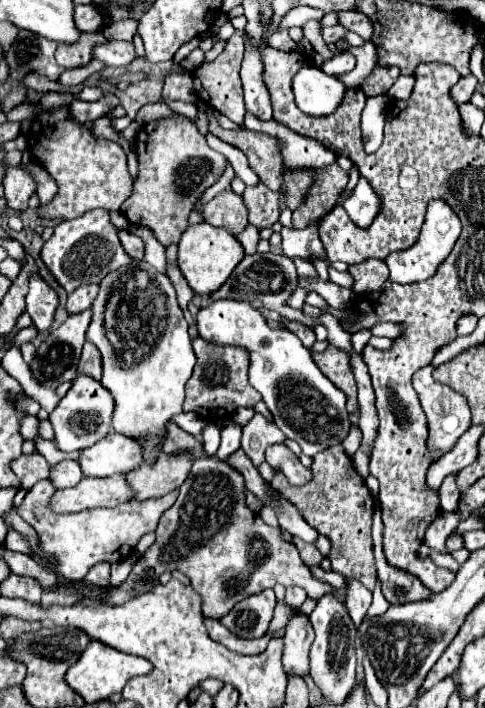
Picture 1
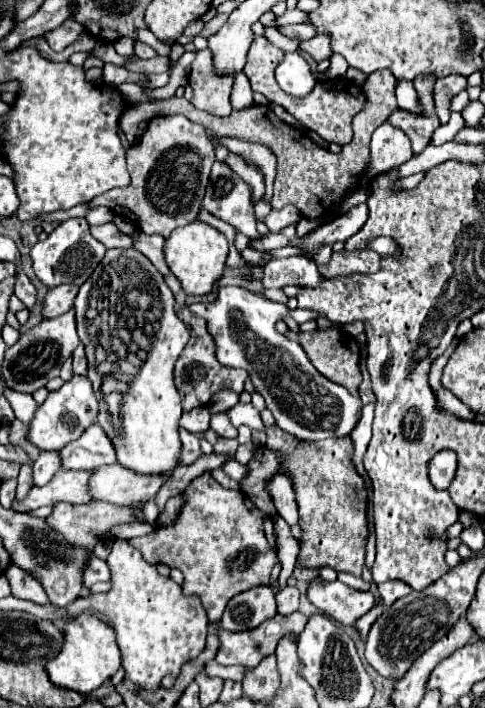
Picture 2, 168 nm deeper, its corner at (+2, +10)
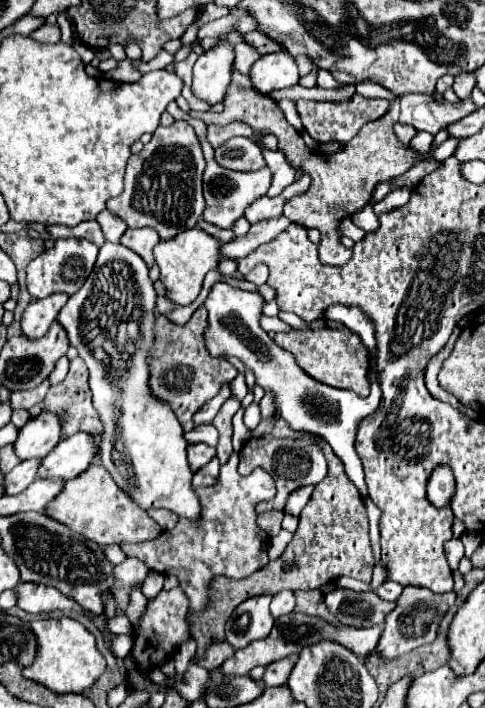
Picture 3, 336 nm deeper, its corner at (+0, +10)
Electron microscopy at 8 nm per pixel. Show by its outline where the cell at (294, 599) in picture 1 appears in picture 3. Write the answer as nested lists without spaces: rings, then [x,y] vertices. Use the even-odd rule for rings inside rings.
[[[282,590],[274,596],[272,604],[270,604],[270,612],[274,614],[274,618],[280,618],[284,614],[290,614],[294,612],[294,606],[296,606],[296,598],[294,598],[294,592],[292,590]]]

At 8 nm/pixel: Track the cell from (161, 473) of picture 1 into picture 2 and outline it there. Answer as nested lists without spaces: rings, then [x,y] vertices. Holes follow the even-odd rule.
[[[110,464],[92,472],[88,480],[88,492],[96,502],[112,502],[116,506],[132,508],[134,522],[146,522],[144,506],[156,496],[162,484],[162,476],[140,476],[132,470],[124,470],[120,464]]]

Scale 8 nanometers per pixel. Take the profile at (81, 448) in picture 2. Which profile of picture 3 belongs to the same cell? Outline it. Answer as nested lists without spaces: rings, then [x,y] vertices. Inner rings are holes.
[[[88,432],[66,436],[42,462],[40,478],[76,478],[98,456],[98,438]]]

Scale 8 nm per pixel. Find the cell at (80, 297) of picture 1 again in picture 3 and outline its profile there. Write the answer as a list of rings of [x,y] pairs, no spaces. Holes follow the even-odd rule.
[[[56,292],[42,300],[32,300],[22,316],[22,332],[28,338],[40,338],[48,332],[50,324],[56,320],[60,308],[68,302],[68,294]]]

